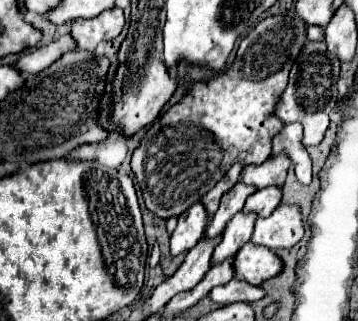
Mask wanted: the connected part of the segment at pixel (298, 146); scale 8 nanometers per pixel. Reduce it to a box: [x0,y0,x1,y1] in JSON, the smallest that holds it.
[273,124,311,184]

